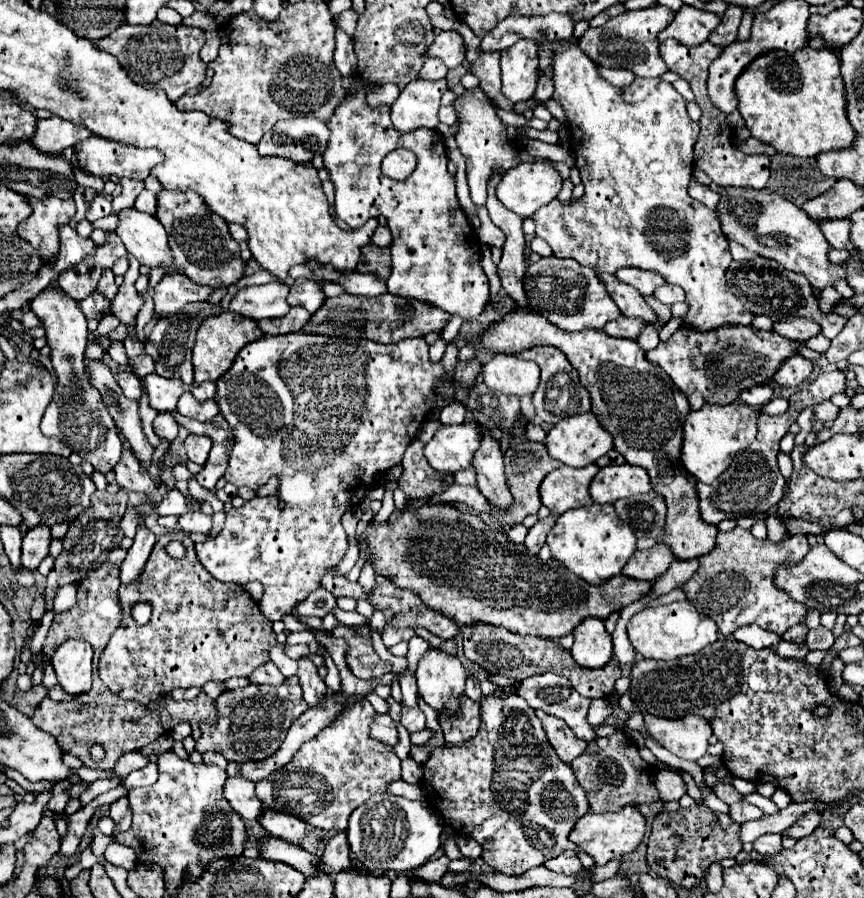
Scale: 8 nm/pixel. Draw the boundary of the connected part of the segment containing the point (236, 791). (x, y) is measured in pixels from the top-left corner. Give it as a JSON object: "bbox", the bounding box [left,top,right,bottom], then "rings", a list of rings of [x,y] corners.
{"bbox":[224,778,262,822],"rings":[[[228,778],[224,786],[224,796],[242,820],[258,822],[262,816],[262,802],[254,794],[254,784],[246,778]]]}

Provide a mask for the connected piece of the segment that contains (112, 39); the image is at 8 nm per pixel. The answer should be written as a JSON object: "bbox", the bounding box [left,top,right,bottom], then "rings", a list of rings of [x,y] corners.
{"bbox":[96,20,208,102],"rings":[[[154,20],[148,26],[124,24],[110,36],[98,40],[96,46],[104,52],[114,54],[136,84],[144,88],[164,90],[166,96],[174,102],[180,96],[184,96],[190,88],[200,86],[202,80],[206,78],[208,66],[200,60],[200,48],[204,46],[204,32],[186,24],[170,26],[160,20]]]}

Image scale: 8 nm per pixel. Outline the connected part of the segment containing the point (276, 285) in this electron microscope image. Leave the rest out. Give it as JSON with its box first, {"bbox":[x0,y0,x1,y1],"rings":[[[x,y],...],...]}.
{"bbox":[228,280,290,320],"rings":[[[278,280],[262,286],[248,286],[248,288],[242,288],[232,298],[228,310],[252,320],[280,318],[280,316],[286,316],[290,310],[290,304],[286,300],[288,292],[290,292],[290,286]]]}

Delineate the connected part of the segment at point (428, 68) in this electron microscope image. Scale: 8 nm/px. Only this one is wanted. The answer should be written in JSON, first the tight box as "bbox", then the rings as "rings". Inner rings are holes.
{"bbox":[420,58,448,80],"rings":[[[428,58],[420,70],[420,78],[424,80],[440,80],[444,78],[448,72],[448,68],[444,68],[444,62],[442,60],[436,60],[436,58]]]}

